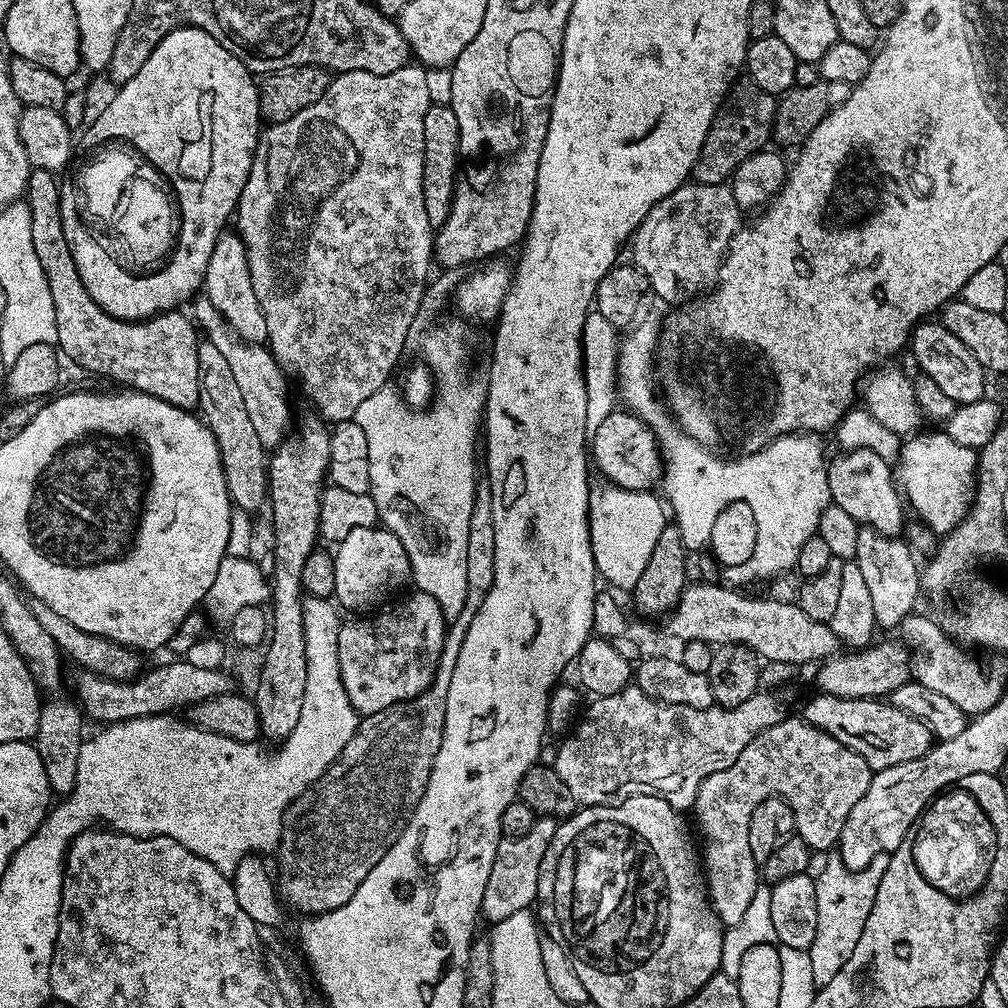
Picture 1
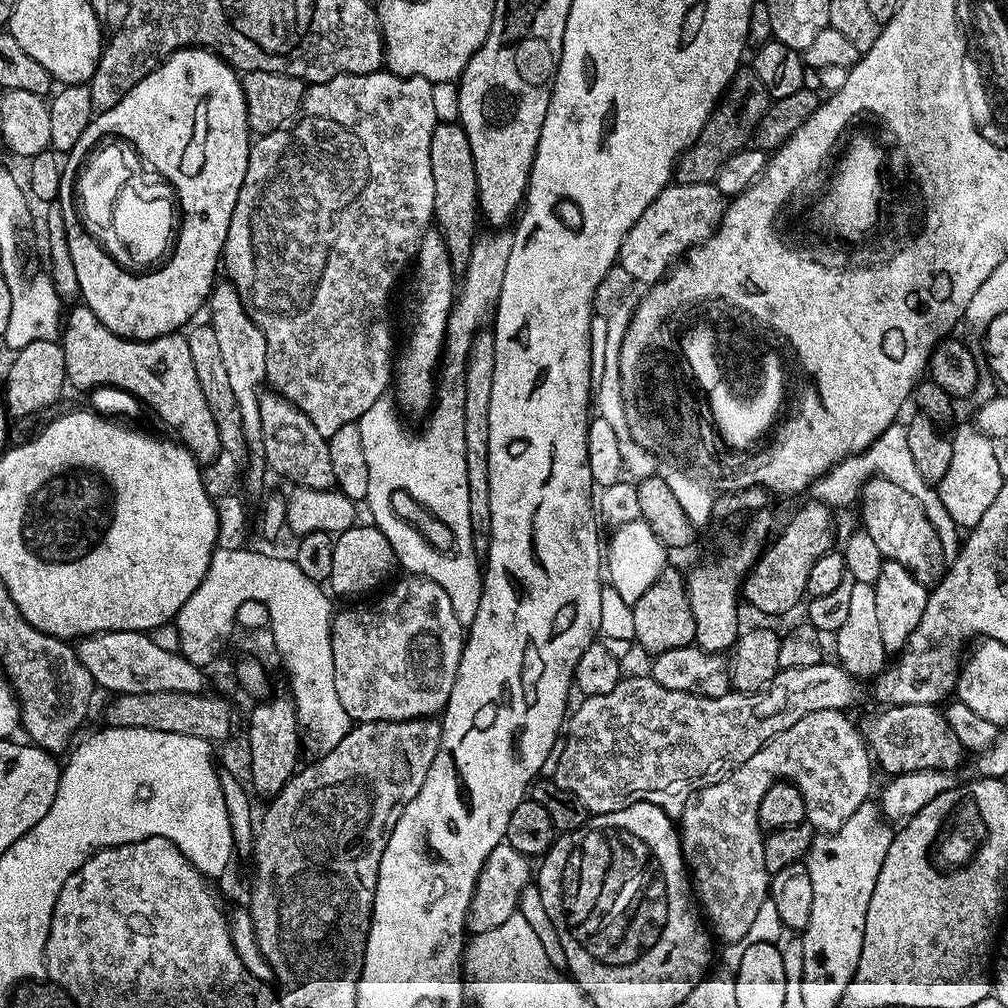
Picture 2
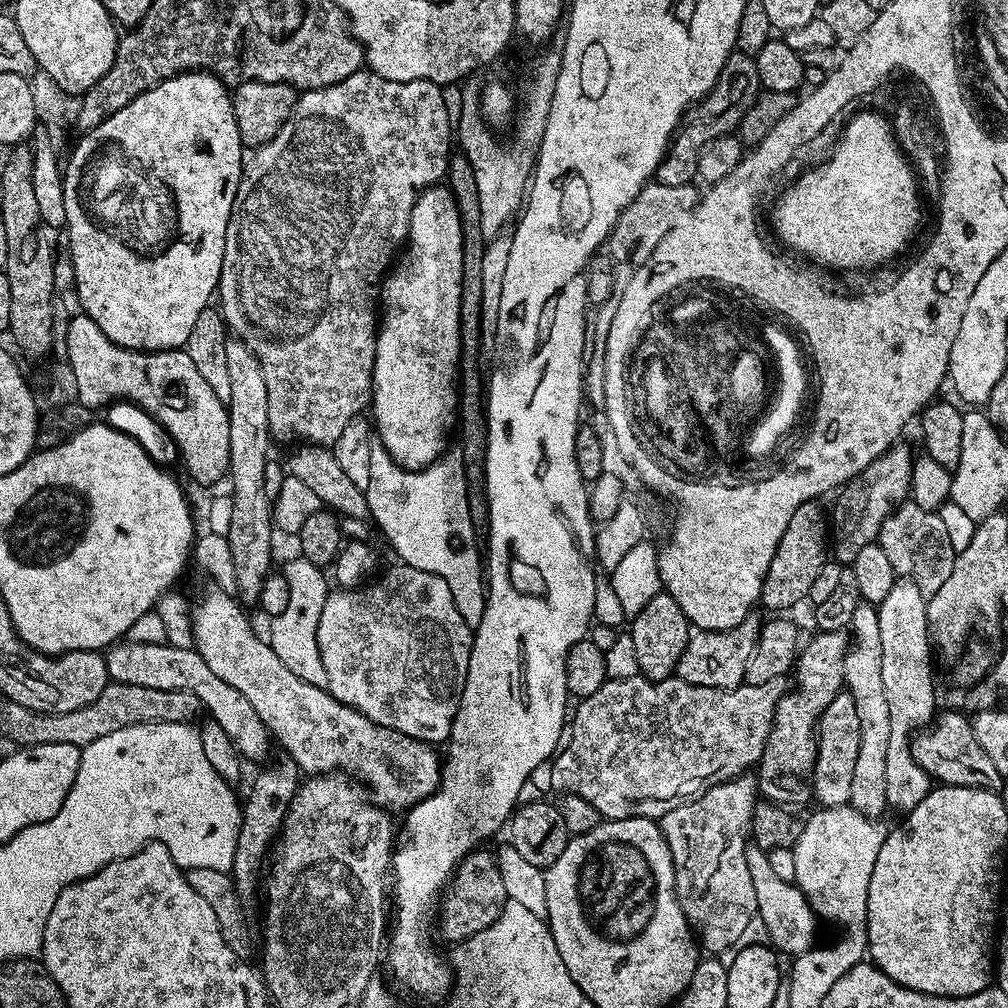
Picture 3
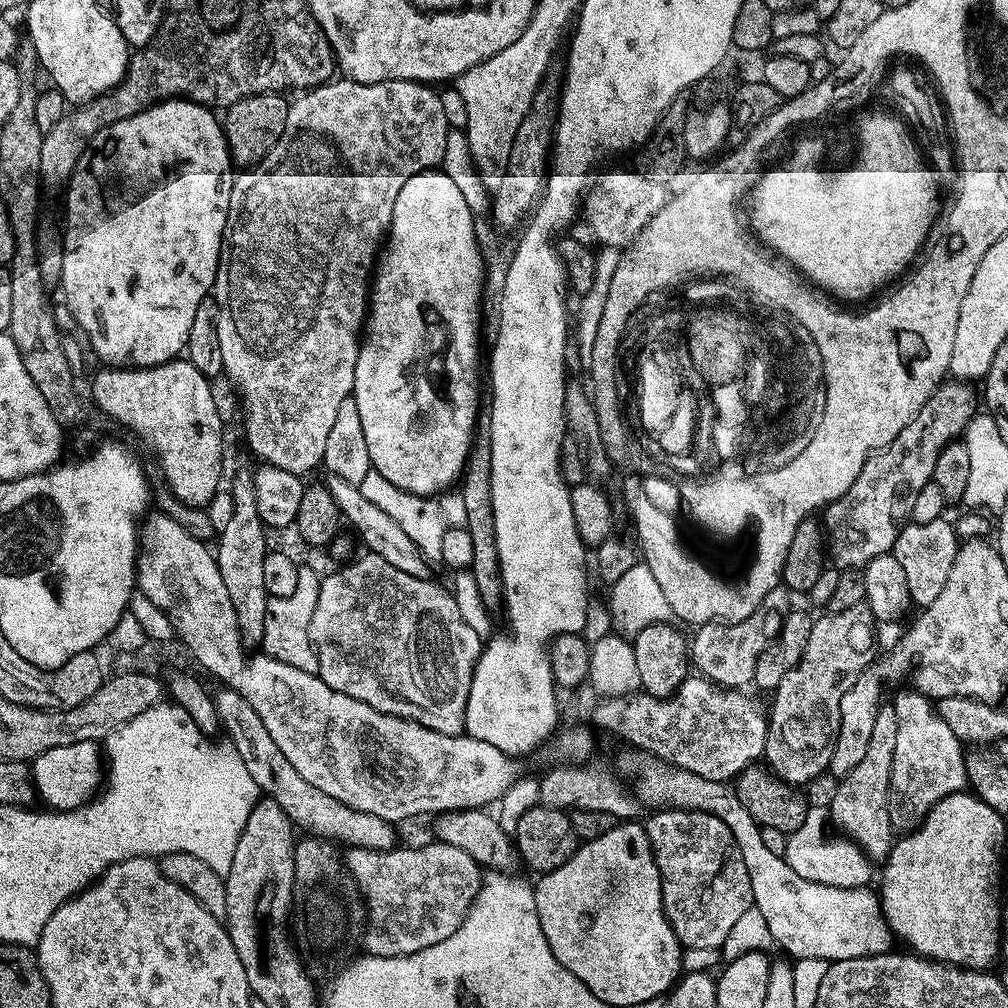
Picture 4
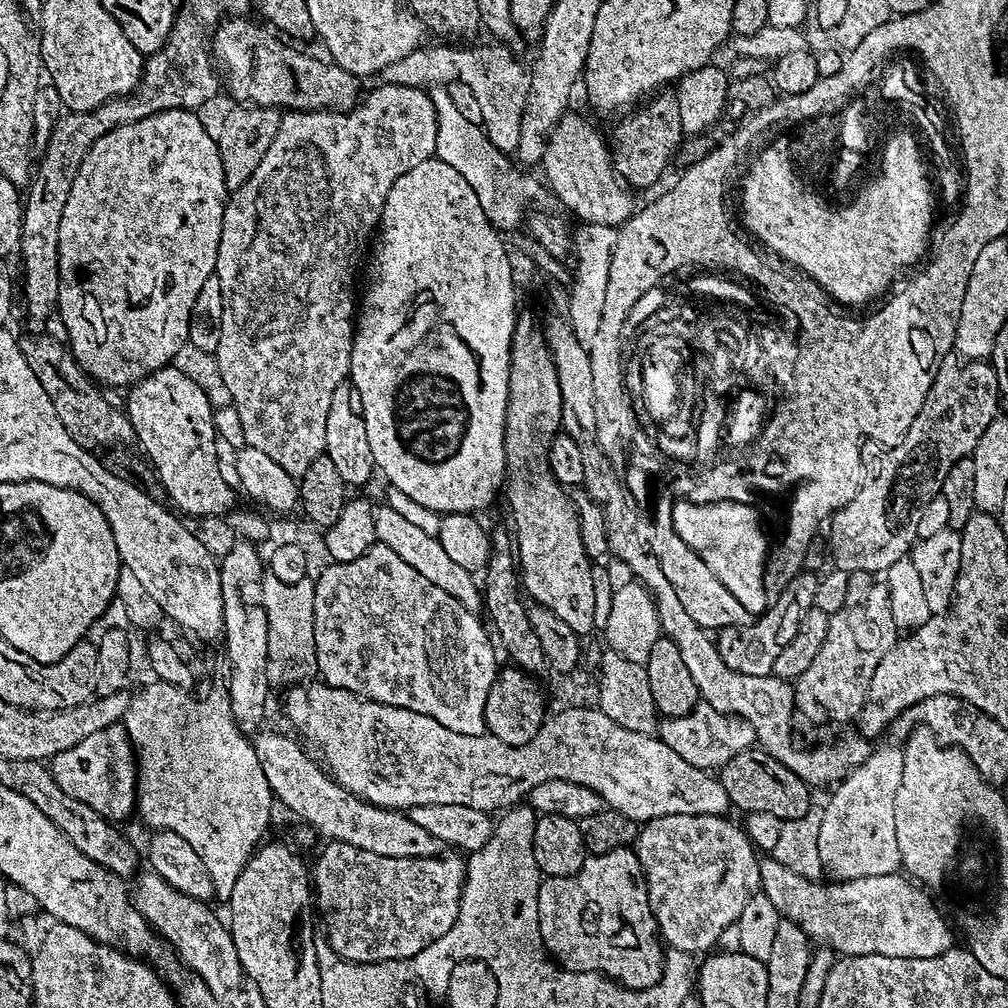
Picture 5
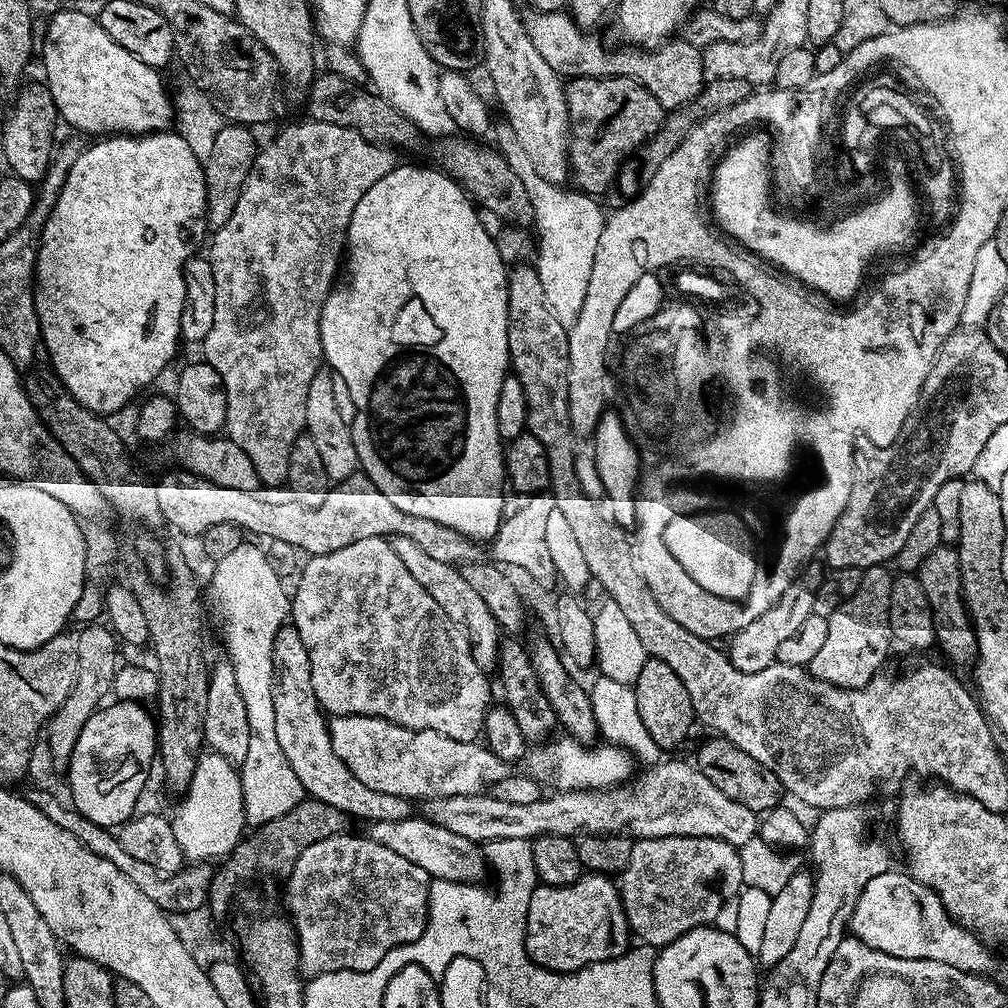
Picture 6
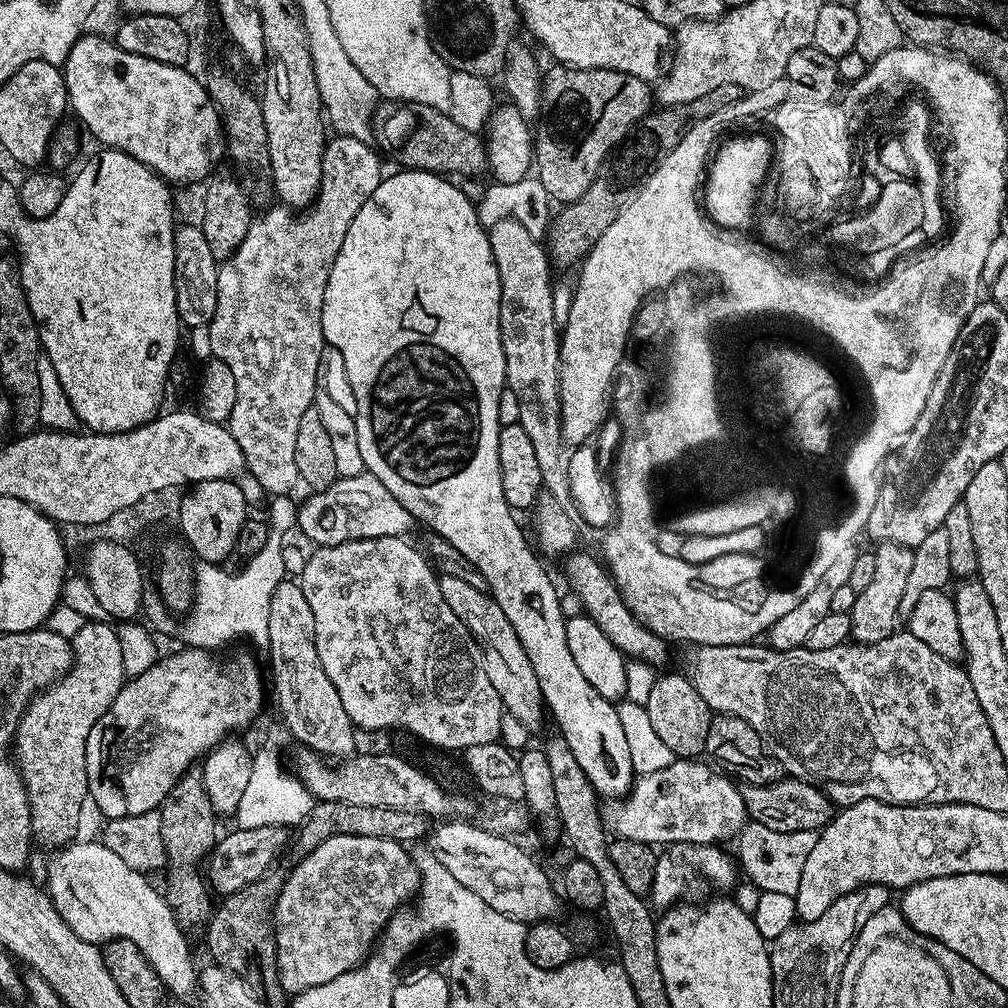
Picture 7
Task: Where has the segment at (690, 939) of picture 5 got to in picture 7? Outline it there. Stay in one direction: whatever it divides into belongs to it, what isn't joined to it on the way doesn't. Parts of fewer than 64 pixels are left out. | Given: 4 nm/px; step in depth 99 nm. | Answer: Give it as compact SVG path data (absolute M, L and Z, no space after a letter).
M669 844L657 855L650 881L650 904L653 909L675 908L681 902L699 901L708 890L708 884L724 894L736 880L738 868L733 857L723 852L723 847L713 844Z

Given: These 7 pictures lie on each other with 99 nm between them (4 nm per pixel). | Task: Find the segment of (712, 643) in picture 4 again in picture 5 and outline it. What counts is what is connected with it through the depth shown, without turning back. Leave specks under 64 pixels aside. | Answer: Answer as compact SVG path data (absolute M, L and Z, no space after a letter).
M802 572L789 580L788 584L779 592L778 596L769 603L766 610L753 619L749 628L736 627L721 628L715 637L716 653L720 655L720 661L730 670L738 674L754 674L766 676L771 671L772 661L778 658L780 649L788 645L797 634L802 619L802 608L798 600L801 592L804 601L810 602L813 592L819 582L819 577L810 572Z

